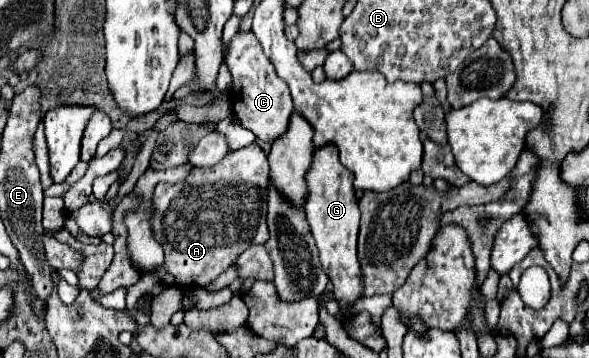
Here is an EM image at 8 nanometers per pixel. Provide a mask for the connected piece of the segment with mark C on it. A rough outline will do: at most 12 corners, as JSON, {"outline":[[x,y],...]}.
{"outline":[[251,31],[227,45],[233,111],[273,143],[293,115],[289,87]]}

